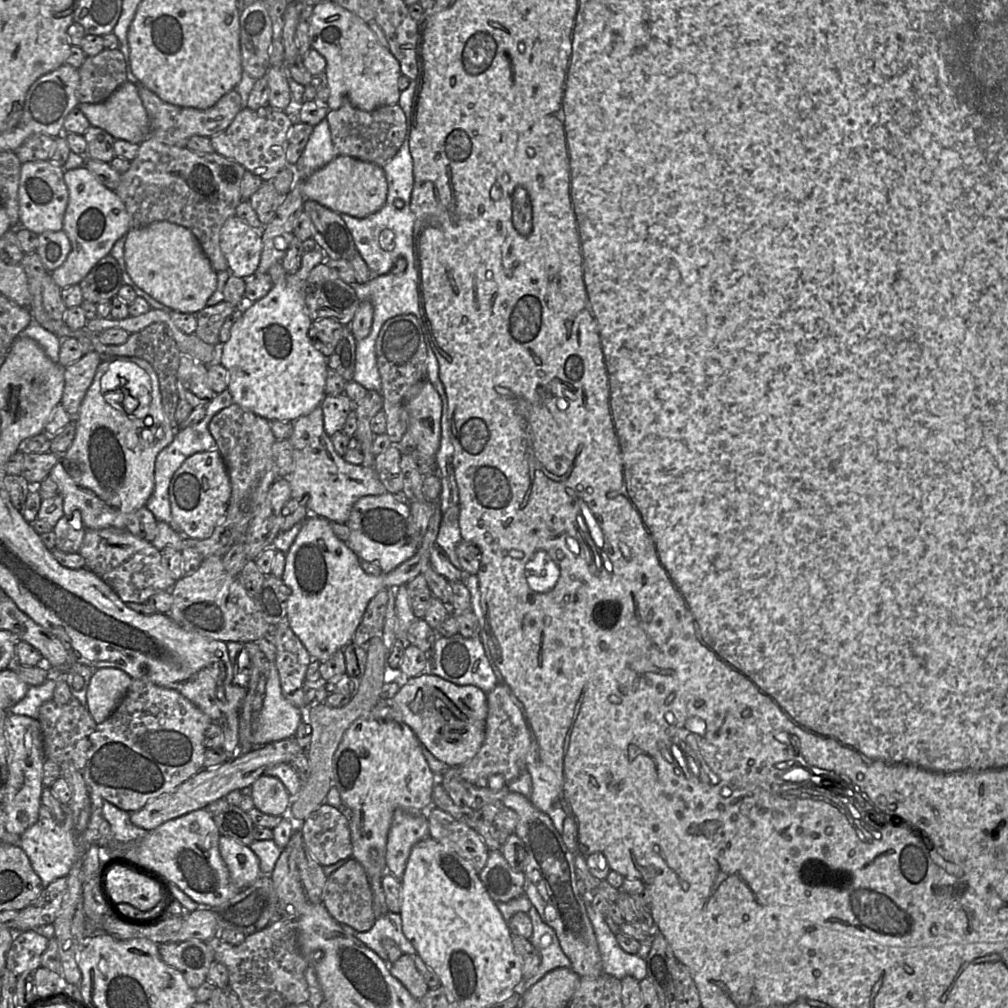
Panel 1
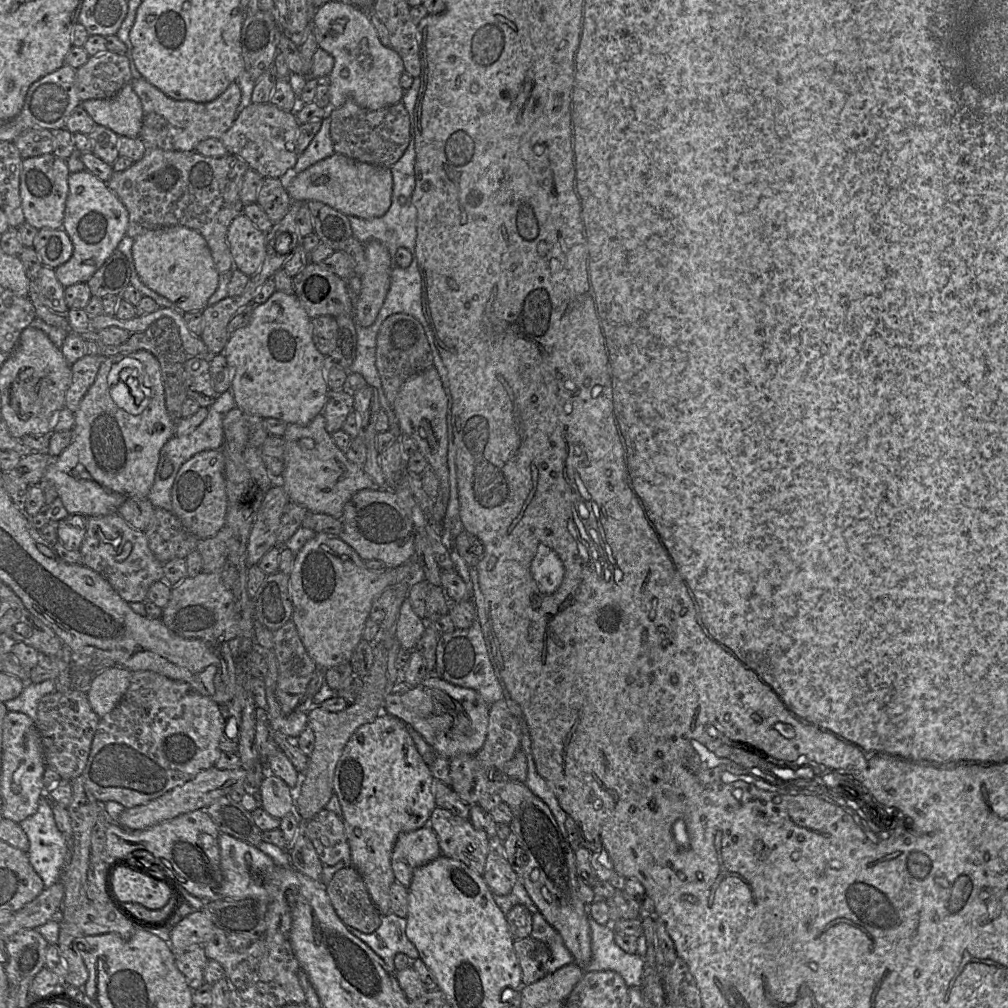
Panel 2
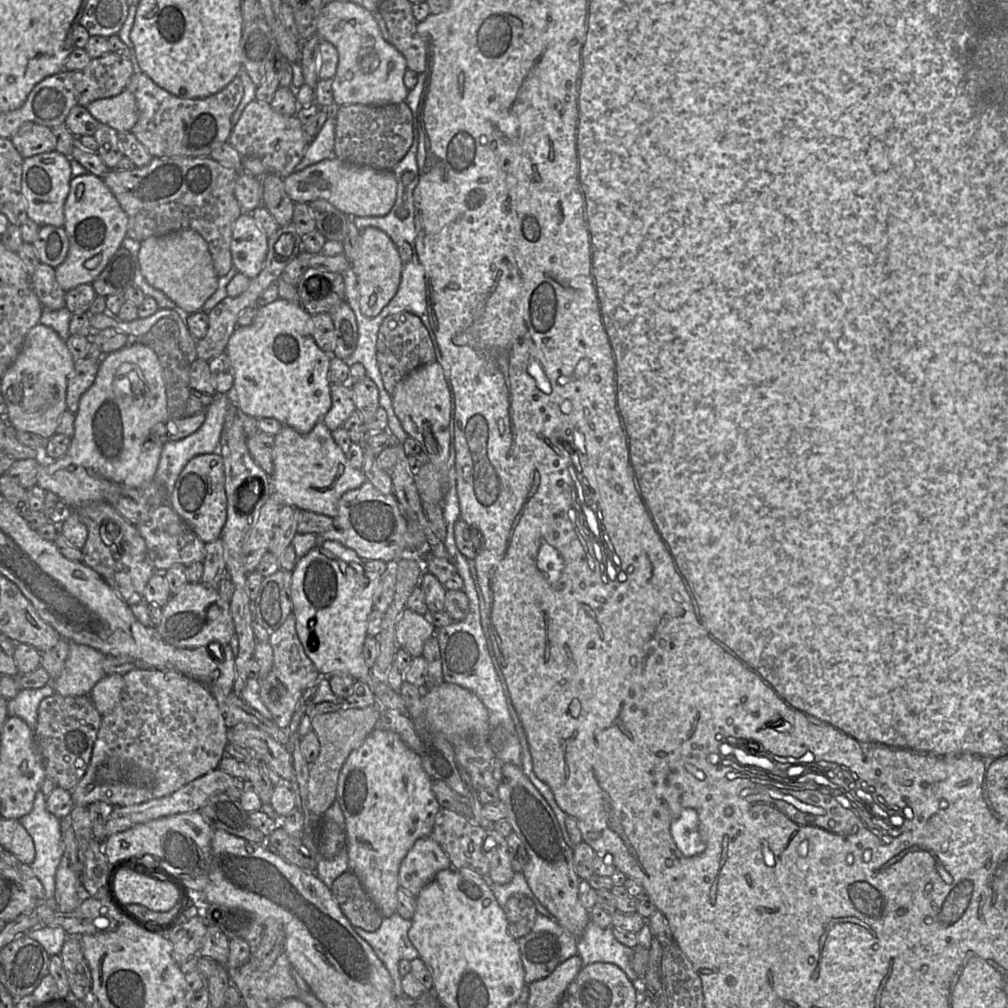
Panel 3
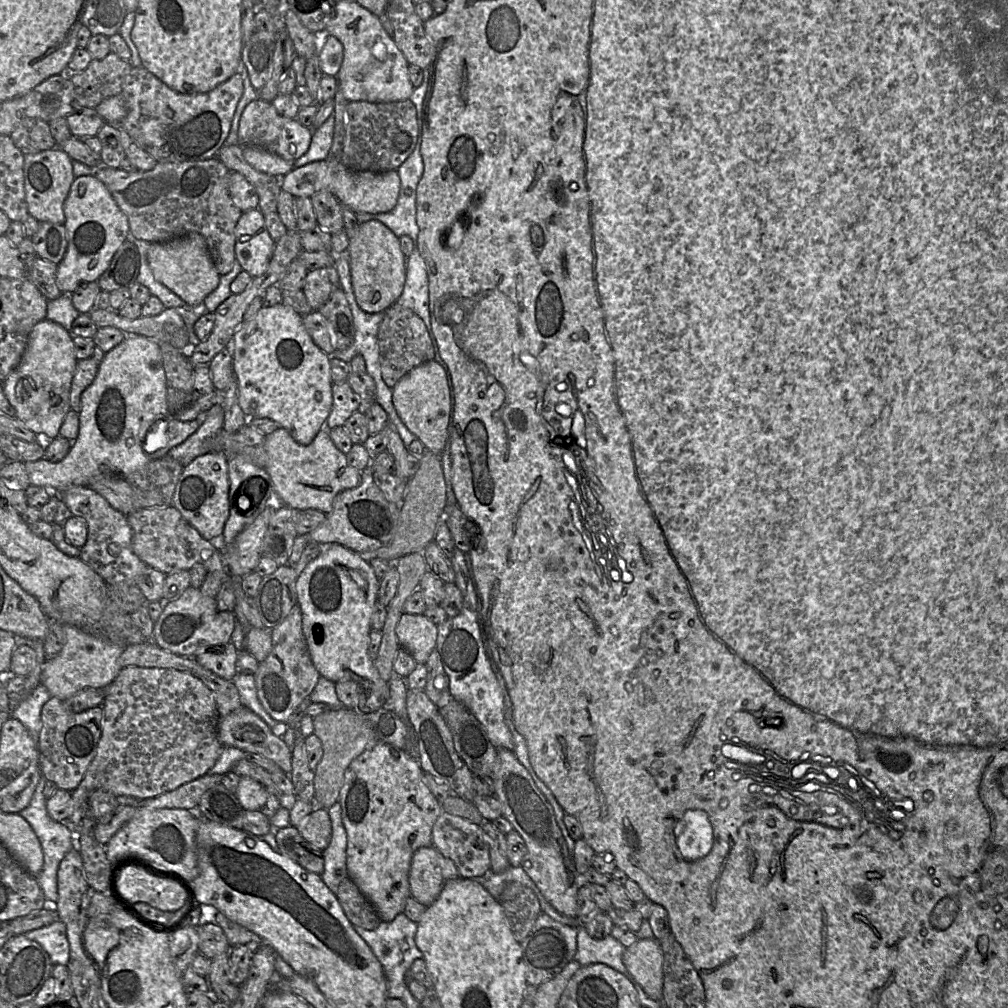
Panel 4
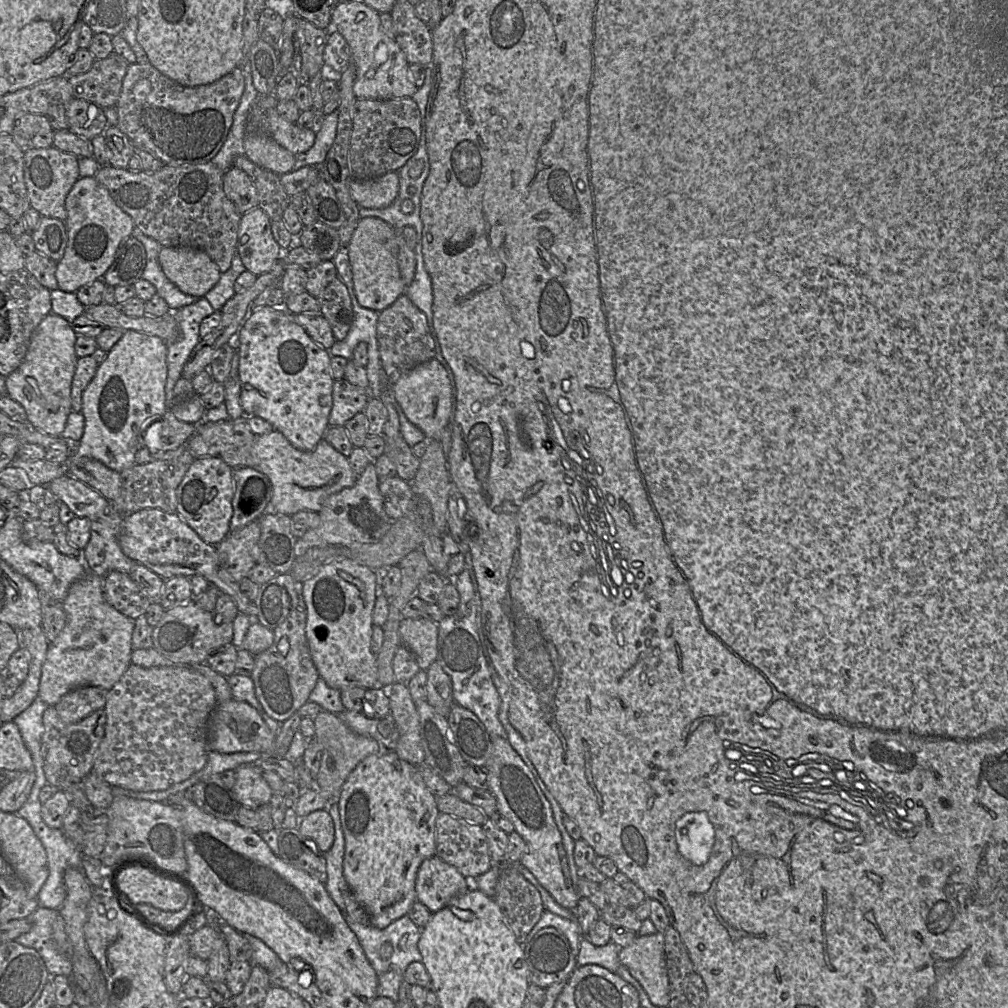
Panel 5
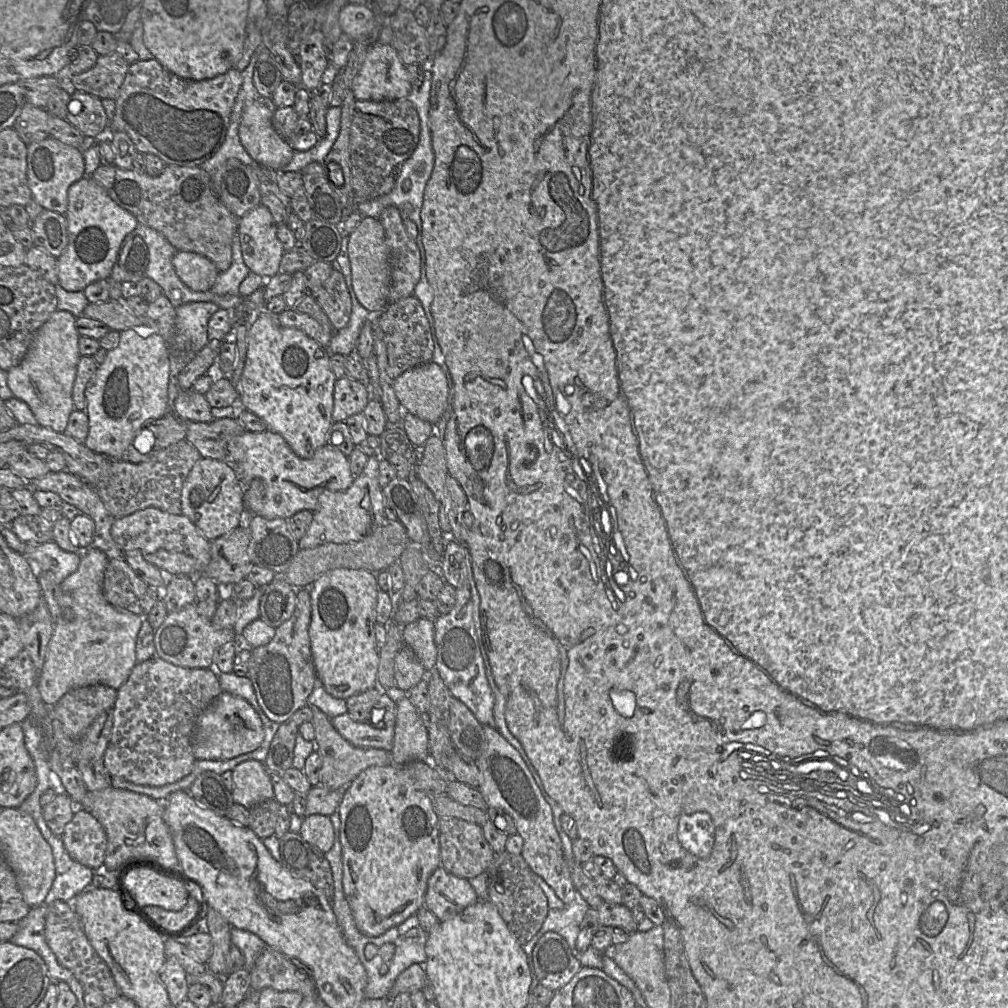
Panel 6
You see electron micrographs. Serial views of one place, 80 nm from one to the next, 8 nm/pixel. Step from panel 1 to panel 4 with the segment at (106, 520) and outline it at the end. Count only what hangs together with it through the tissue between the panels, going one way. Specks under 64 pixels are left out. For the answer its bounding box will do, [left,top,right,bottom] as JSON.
[25,334,169,493]

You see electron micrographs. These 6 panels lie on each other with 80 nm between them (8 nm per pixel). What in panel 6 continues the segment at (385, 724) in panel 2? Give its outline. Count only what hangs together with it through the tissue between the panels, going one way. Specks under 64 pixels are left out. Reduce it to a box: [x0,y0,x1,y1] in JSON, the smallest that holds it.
[339,765,441,936]

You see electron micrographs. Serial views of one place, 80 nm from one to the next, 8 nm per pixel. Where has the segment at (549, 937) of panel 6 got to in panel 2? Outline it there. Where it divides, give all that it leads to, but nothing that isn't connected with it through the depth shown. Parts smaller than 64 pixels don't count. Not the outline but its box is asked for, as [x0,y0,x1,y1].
[514,936,551,983]

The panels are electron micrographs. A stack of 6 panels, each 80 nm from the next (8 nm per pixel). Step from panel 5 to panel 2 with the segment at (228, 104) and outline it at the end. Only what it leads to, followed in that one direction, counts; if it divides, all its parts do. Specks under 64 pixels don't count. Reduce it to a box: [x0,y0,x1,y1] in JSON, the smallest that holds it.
[131,77,241,152]

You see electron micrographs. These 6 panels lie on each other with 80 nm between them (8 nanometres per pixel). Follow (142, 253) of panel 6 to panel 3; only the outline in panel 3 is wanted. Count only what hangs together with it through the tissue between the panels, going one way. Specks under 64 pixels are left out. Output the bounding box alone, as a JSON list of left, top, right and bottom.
[92,247,135,295]

